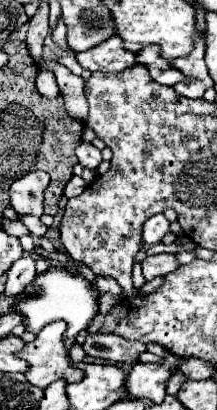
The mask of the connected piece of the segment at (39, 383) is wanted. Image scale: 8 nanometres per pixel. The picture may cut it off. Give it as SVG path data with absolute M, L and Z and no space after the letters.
M61 320L51 322L17 354L29 364L25 372L29 384L45 390L53 380L65 380L69 384L83 380L83 372L71 368L69 354L63 346L63 332L65 324Z

